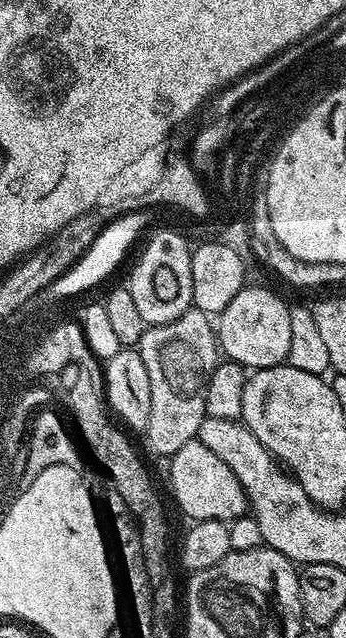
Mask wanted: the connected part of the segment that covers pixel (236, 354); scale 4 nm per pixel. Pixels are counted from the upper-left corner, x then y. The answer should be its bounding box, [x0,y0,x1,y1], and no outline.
[216,285,292,369]

